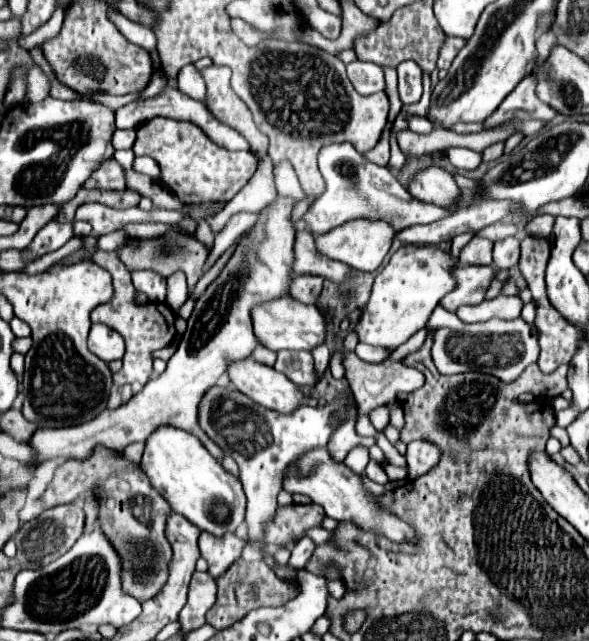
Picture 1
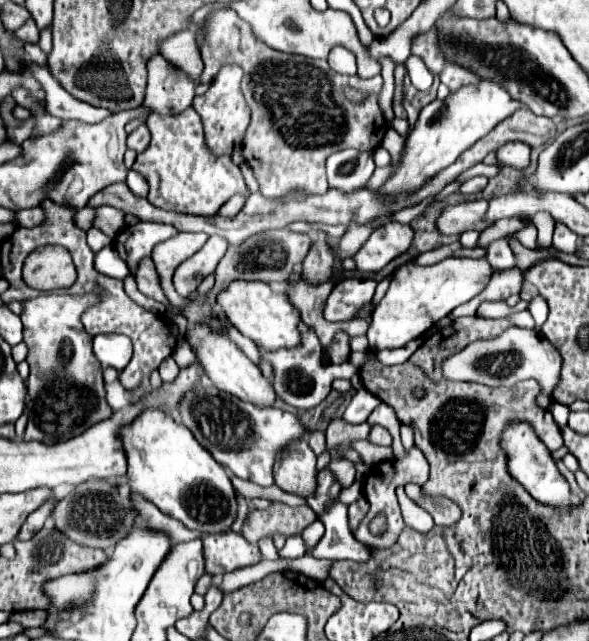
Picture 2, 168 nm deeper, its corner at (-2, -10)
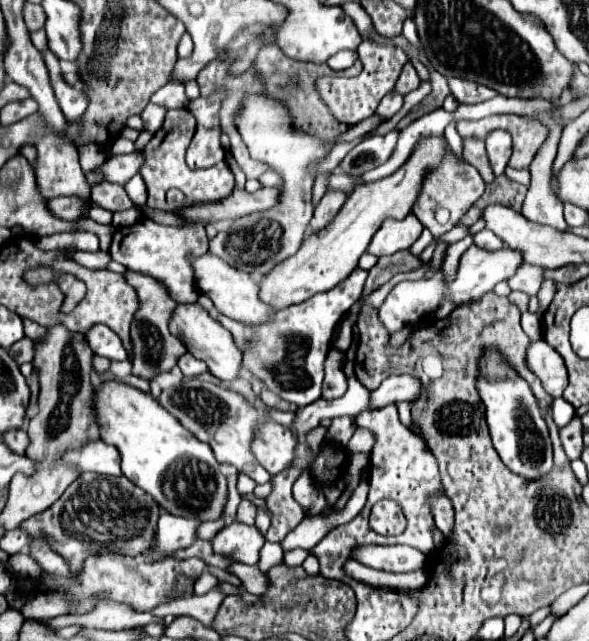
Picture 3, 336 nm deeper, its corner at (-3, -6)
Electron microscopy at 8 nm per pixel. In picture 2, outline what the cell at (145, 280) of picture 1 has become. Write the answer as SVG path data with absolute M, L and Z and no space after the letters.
M106 246L106 248L102 248L100 252L94 254L94 268L104 276L114 276L114 278L120 278L120 280L128 276L126 262L114 252L112 246Z

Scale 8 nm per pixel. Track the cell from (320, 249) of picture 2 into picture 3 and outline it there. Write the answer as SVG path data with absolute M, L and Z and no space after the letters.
M325 192L325 196L321 198L321 202L315 208L315 214L311 218L311 230L319 232L319 230L327 228L331 224L331 220L337 216L337 212L341 210L345 198L347 196L339 196L339 192Z

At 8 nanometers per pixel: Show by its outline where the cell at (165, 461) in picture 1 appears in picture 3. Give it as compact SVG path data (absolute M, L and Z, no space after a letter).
M105 382L103 386L95 388L95 394L95 412L99 416L101 440L113 444L119 450L121 470L135 486L153 496L153 500L169 514L193 518L199 522L219 520L223 516L223 508L227 504L227 478L221 474L219 462L205 442L187 432L151 394L145 394L133 386Z

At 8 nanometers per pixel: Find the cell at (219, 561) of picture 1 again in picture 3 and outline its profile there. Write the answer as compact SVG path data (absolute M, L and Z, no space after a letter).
M231 522L211 540L215 554L249 566L259 562L259 550L263 548L263 542L265 538L255 526L241 522Z

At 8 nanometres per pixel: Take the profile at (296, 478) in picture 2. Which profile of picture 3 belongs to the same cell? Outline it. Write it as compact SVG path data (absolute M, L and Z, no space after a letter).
M265 420L259 424L259 436L255 436L255 444L251 448L255 448L255 458L261 466L271 476L277 476L295 462L297 436L291 428L285 428L275 420Z

